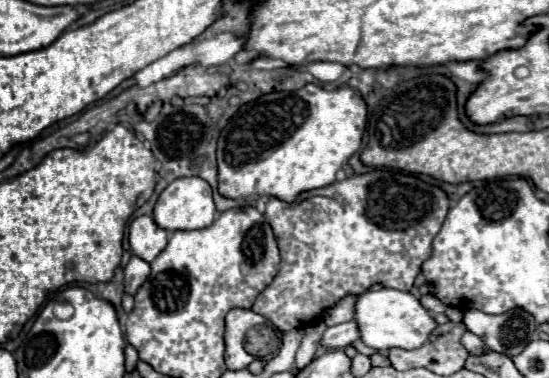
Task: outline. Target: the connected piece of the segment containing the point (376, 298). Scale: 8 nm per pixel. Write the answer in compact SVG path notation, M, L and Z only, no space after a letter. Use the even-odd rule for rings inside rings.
M382 288L376 292L370 290L360 294L356 302L356 322L360 326L362 342L378 352L386 352L390 348L416 350L418 346L422 346L422 342L426 342L426 338L430 338L434 326L438 326L432 314L420 304L416 296L392 288Z

